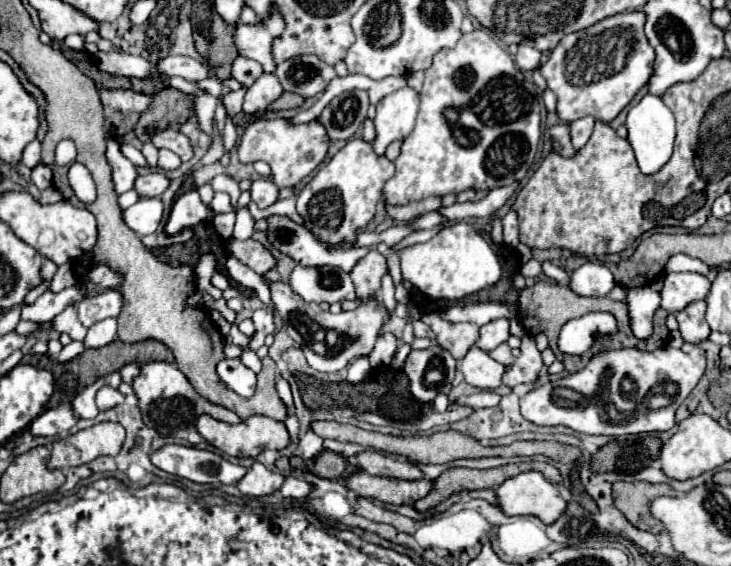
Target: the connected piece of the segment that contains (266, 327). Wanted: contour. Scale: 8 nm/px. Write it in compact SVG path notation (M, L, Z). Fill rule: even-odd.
M257 309L251 317L253 325L255 325L255 339L249 343L249 349L253 349L253 343L255 347L261 347L265 337L269 333L275 333L275 321L273 321L273 313L269 309Z

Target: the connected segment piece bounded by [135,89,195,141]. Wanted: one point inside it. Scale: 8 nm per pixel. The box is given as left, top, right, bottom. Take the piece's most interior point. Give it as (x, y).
(166, 108)

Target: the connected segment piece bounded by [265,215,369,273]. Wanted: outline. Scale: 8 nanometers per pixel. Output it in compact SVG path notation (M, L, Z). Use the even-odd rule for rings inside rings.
M269 215L267 217L267 231L265 231L269 243L279 249L283 255L289 255L295 263L299 265L337 265L343 271L351 273L351 269L355 267L355 263L365 257L365 253L369 253L369 247L349 247L349 249L337 249L337 251L329 251L325 249L325 245L321 245L321 241L317 241L301 223L291 221L285 215Z

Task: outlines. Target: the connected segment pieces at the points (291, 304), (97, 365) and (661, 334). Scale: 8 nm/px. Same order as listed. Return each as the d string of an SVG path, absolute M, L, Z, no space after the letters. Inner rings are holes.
M261 275L263 283L271 291L271 303L275 311L281 315L289 337L301 345L307 363L323 373L335 373L343 367L347 367L353 359L357 357L369 357L375 339L383 329L383 323L387 321L387 309L381 303L367 303L359 305L355 311L341 311L341 313L331 313L323 311L317 303L305 303L301 297L293 293L293 289L287 283L281 281L269 281L265 275Z
M111 341L109 345L99 347L99 349L85 349L81 355L77 355L75 359L71 359L67 363L55 363L49 355L33 355L33 353L25 355L21 361L31 363L35 367L49 369L55 375L55 393L53 393L51 401L47 403L47 409L49 409L49 407L59 407L61 403L71 401L77 393L81 393L85 387L95 383L99 377L105 377L113 371L119 371L127 363L133 363L133 361L137 361L141 365L145 365L147 361L169 361L169 363L173 363L173 353L161 341L141 341L141 343Z
M537 281L533 287L523 289L521 295L519 295L519 313L521 313L519 321L521 321L523 329L529 331L529 333L543 331L547 335L547 339L549 339L549 347L553 349L555 357L565 365L567 373L577 373L579 369L583 369L585 361L589 361L589 355L573 357L573 355L557 353L559 331L561 331L561 327L569 319L575 319L575 317L581 317L581 315L587 315L587 313L593 313L593 311L607 311L607 313L611 313L617 319L617 335L609 337L611 345L617 345L617 347L637 347L637 349L643 349L643 351L653 351L653 349L665 347L669 343L669 329L665 325L665 319L667 319L669 313L665 309L657 311L657 335L653 335L649 341L637 341L637 337L633 337L633 333L629 329L629 315L625 313L625 303L621 303L621 301L613 301L609 297L581 297L581 295L575 295L569 287L561 287L561 285L549 283L549 281Z

